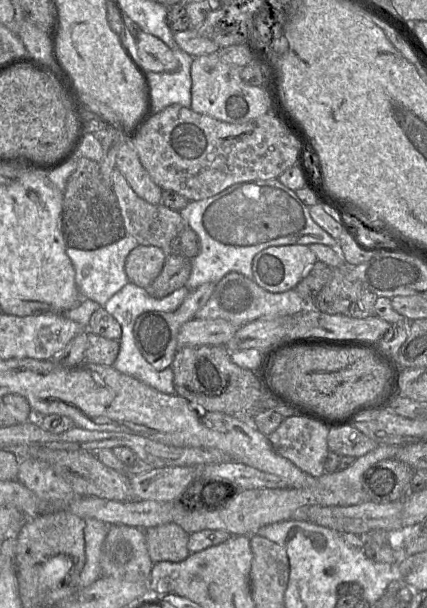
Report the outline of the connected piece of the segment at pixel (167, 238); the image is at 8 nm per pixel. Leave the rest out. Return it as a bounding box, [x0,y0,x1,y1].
[112,168,187,252]

